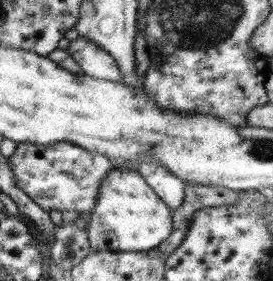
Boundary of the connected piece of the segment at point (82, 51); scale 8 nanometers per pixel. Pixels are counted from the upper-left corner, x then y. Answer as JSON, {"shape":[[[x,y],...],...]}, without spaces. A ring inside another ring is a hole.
{"shape":[[[78,36],[69,41],[66,52],[79,64],[82,74],[95,79],[118,83],[121,74],[116,61],[100,47],[94,46],[88,39]]]}

